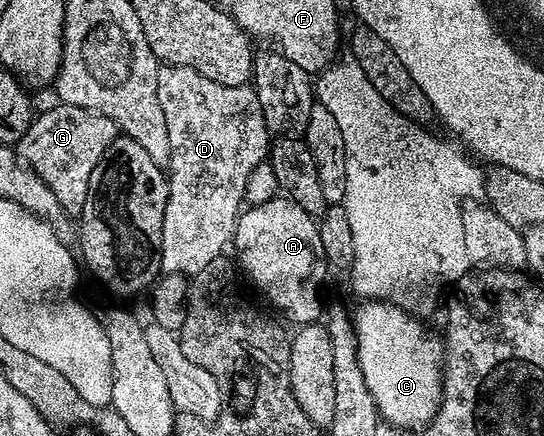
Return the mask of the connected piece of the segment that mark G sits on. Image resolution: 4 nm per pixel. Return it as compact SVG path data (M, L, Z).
M56 104L53 110L33 121L32 127L18 143L18 154L27 165L36 171L60 201L65 215L79 216L84 212L86 196L90 188L90 176L102 160L106 148L118 136L114 120L86 108Z

